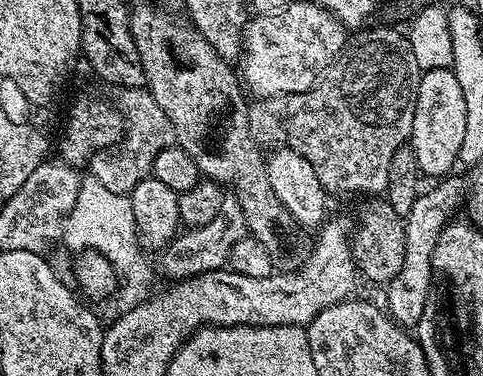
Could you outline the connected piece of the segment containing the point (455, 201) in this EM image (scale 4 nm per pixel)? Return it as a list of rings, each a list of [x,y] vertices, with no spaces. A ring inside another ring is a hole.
[[[444,177],[435,185],[425,190],[414,201],[414,209],[404,219],[406,233],[406,257],[402,257],[402,269],[386,284],[388,291],[388,307],[386,311],[405,329],[415,328],[422,317],[422,309],[426,309],[428,294],[432,288],[432,258],[434,245],[438,245],[438,237],[442,229],[457,214],[456,206],[460,203],[460,183],[453,177]]]

